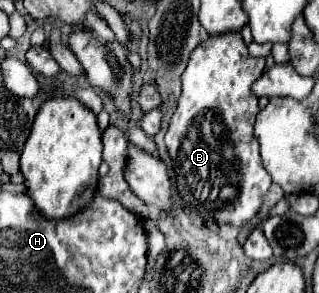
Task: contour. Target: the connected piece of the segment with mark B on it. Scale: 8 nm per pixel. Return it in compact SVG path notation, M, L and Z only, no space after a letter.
M224 33L224 35L212 35L208 37L206 41L200 43L200 47L196 47L196 51L192 51L190 55L190 63L182 75L182 95L178 99L178 109L176 113L172 115L170 119L170 127L168 127L168 133L166 133L166 147L168 147L168 153L170 153L170 159L172 163L176 165L174 167L174 173L176 173L176 191L180 195L180 199L184 201L186 209L190 211L190 215L196 219L196 221L204 221L206 217L210 217L216 225L234 225L234 227L242 227L244 223L248 223L250 219L254 219L264 203L264 197L272 185L272 177L268 175L268 171L262 167L262 159L260 159L260 149L258 149L258 141L254 137L254 121L256 121L256 115L258 115L258 97L252 95L250 87L252 83L264 73L264 65L266 65L266 59L262 57L252 57L248 53L248 47L242 39L240 33Z

